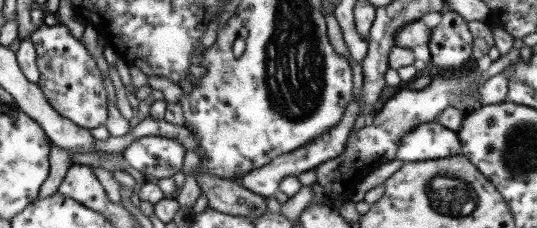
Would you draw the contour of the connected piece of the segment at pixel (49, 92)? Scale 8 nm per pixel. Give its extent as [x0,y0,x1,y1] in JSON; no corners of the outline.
[30,23,108,129]

